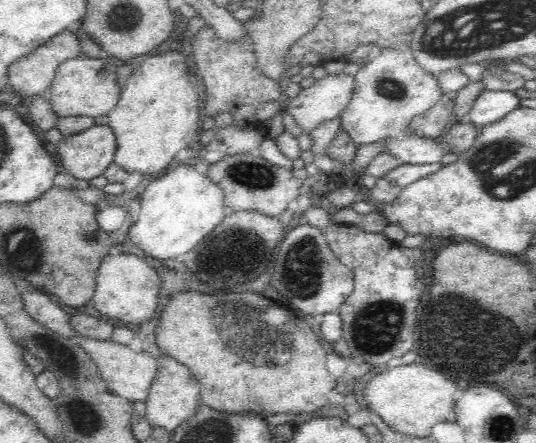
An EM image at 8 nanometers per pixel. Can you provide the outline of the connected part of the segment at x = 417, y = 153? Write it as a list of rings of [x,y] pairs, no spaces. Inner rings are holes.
[[[386,50],[371,55],[370,62],[362,67],[356,74],[357,88],[354,92],[348,108],[345,108],[340,114],[344,128],[352,140],[357,145],[375,146],[378,145],[380,152],[384,154],[392,154],[398,161],[404,165],[412,164],[434,164],[439,163],[442,159],[445,149],[441,141],[434,138],[428,138],[426,135],[419,135],[416,131],[410,130],[412,119],[421,112],[428,110],[434,106],[442,97],[438,78],[431,74],[424,73],[414,59],[410,57],[410,52],[398,52],[394,50]]]

